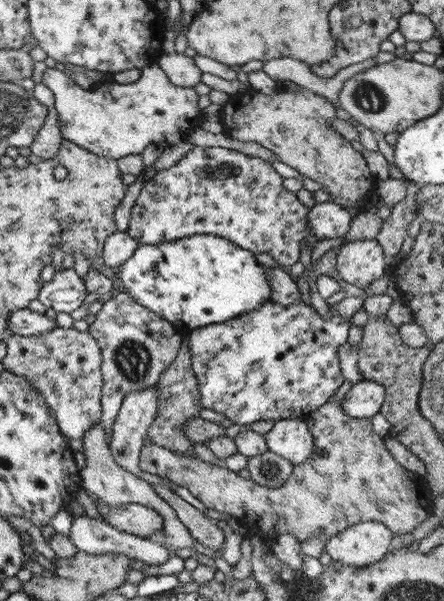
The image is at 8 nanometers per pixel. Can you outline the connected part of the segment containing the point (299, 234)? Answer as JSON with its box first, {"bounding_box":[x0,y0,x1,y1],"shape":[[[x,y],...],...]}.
{"bounding_box":[126,146,320,269],"shape":[[[194,146],[176,165],[157,171],[152,179],[143,182],[131,208],[131,219],[126,232],[139,245],[158,245],[193,235],[217,235],[252,253],[269,253],[289,269],[299,260],[302,241],[311,243],[320,239],[307,226],[310,208],[298,200],[296,193],[289,192],[282,186],[283,179],[272,164],[262,158],[222,147]]]}

